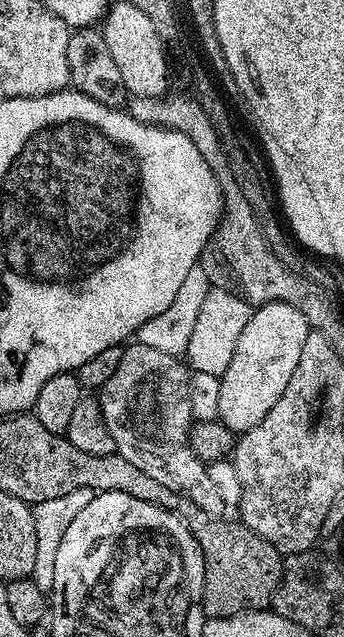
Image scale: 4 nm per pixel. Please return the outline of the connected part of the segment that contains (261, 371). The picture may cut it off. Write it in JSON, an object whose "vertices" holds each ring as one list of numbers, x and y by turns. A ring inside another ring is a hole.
{"vertices":[[275,301,253,311,238,338,238,346,234,346,230,366,218,378,220,389,216,392,215,415,230,431,246,433,274,410,278,398,290,386,290,378,294,378,309,331,306,318,286,302]]}

